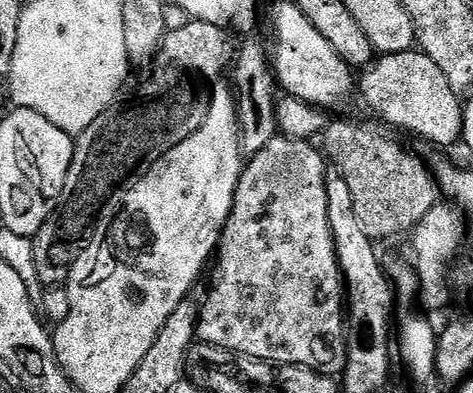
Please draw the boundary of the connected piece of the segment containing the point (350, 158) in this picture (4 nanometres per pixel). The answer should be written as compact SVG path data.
M334 123L321 132L321 150L324 152L329 166L344 177L348 190L352 192L352 206L356 208L356 222L360 230L370 239L381 241L390 239L393 235L405 236L413 229L440 199L437 182L426 167L405 147L397 143L390 135L382 131L373 131L370 127L361 127L358 123Z

